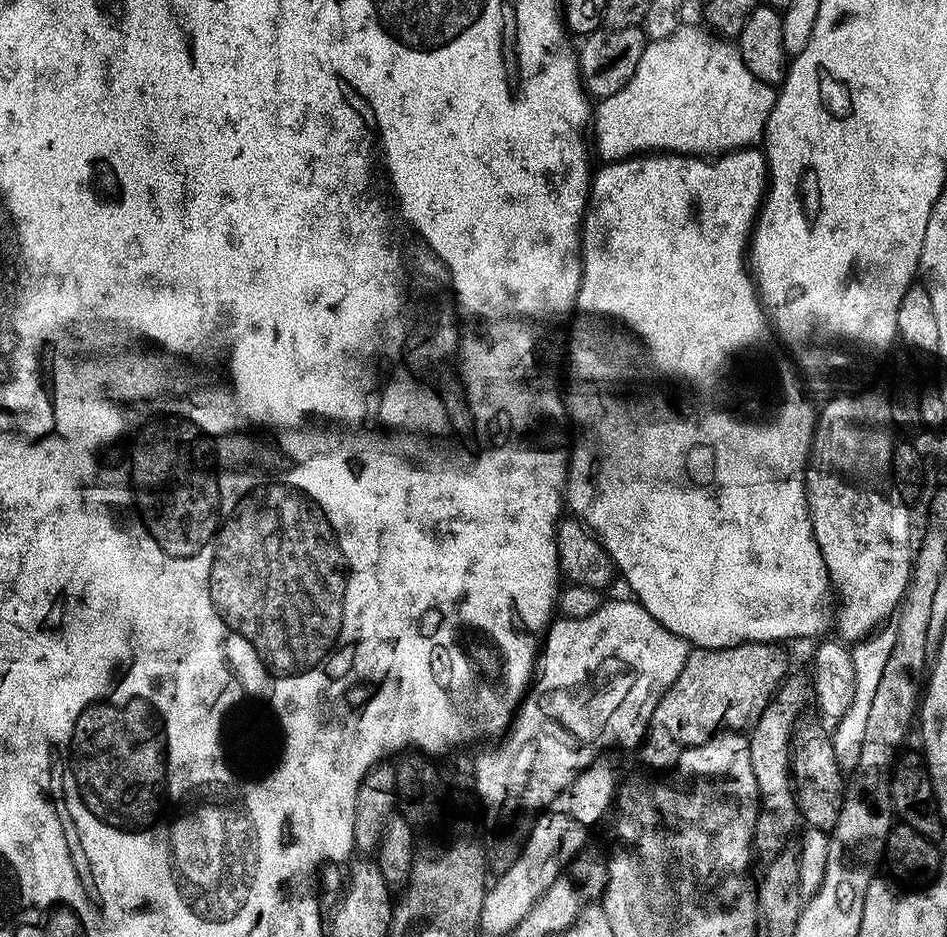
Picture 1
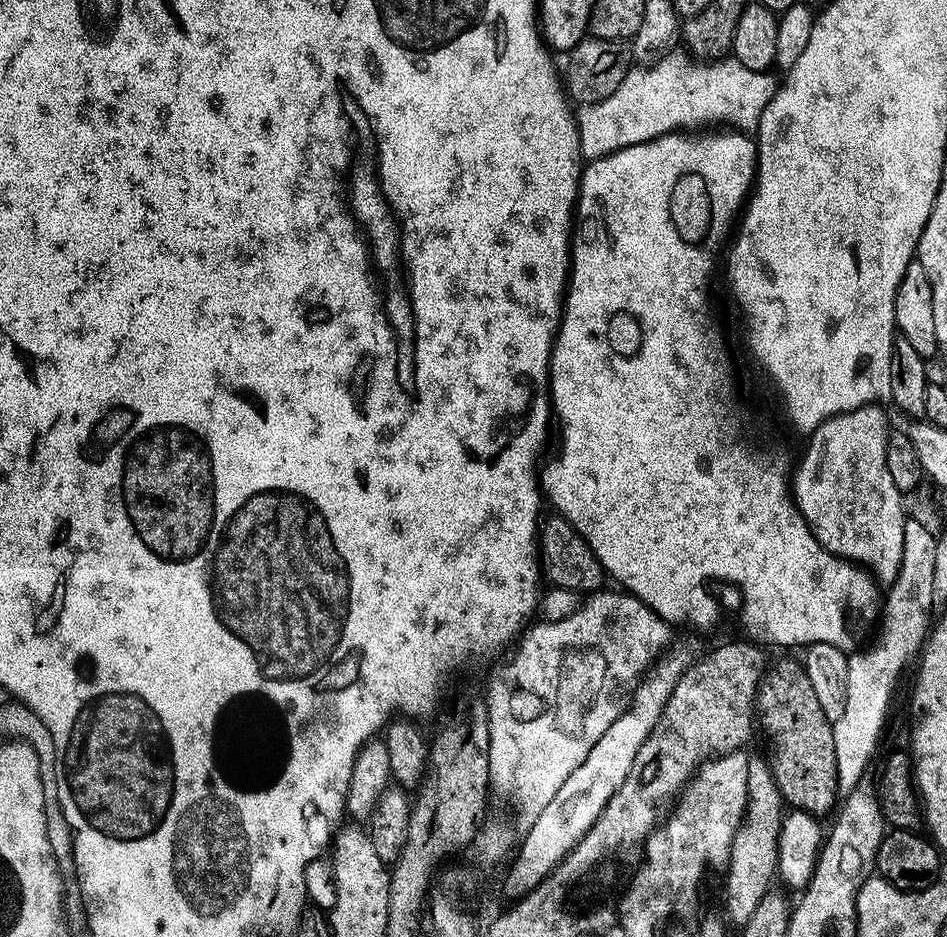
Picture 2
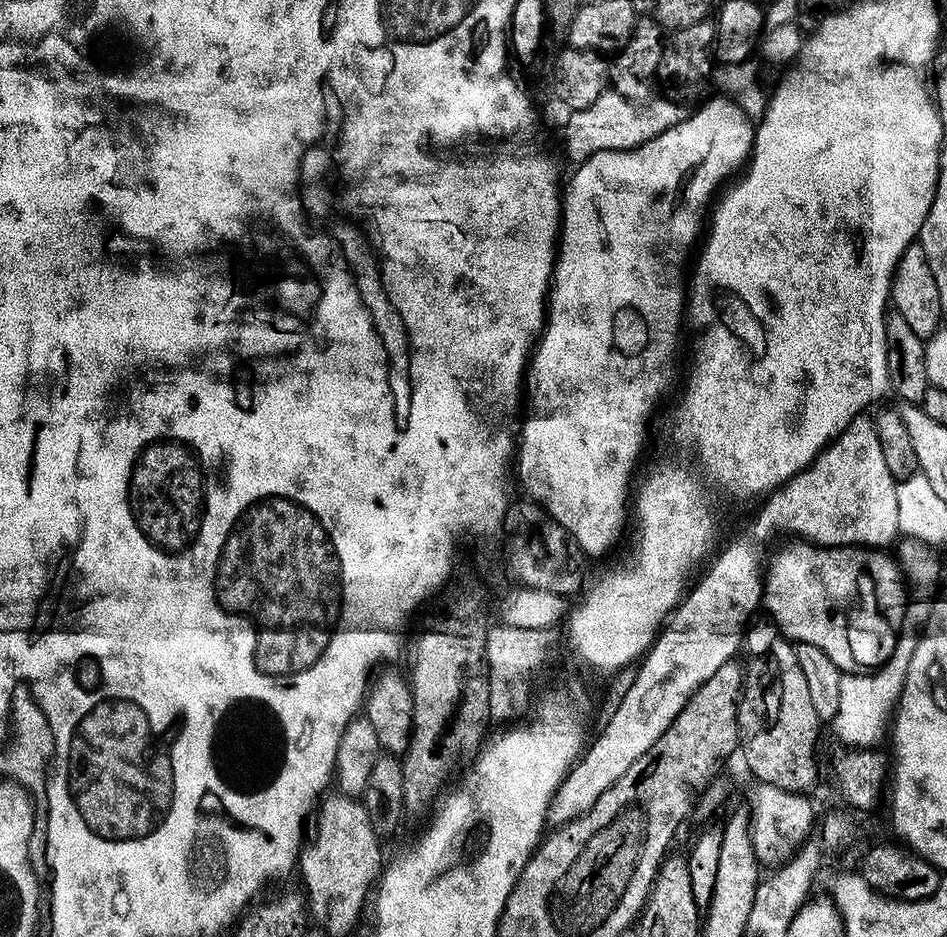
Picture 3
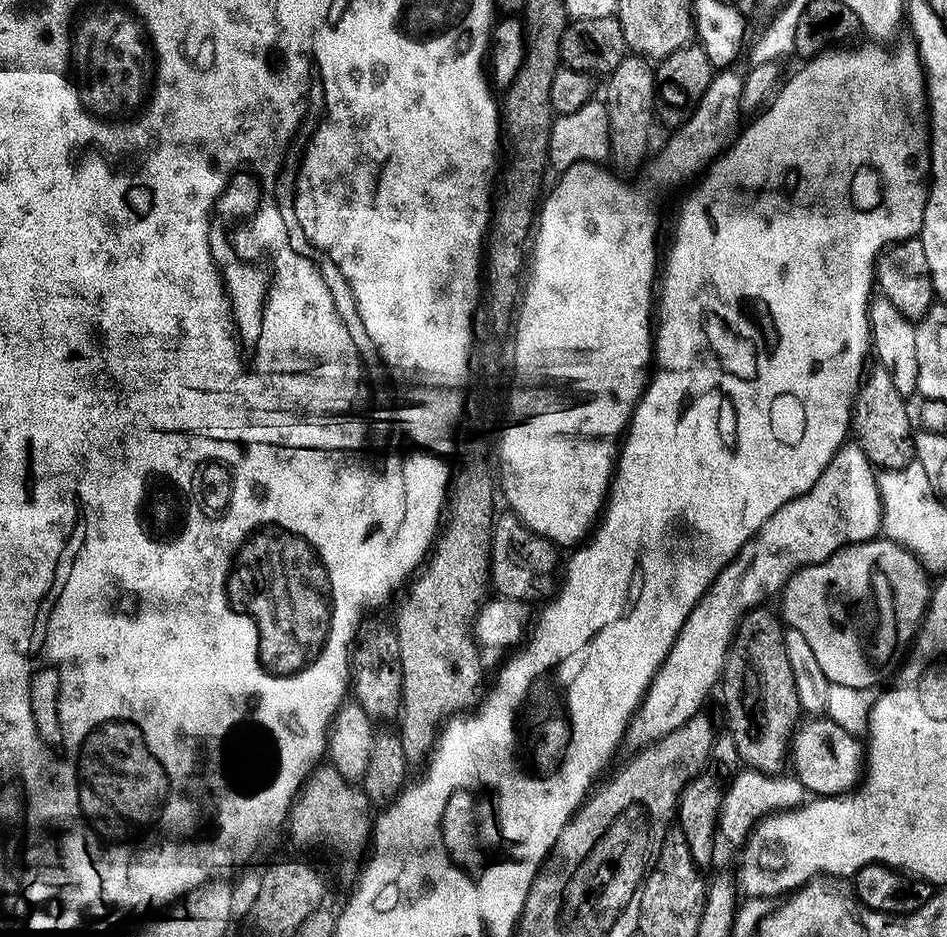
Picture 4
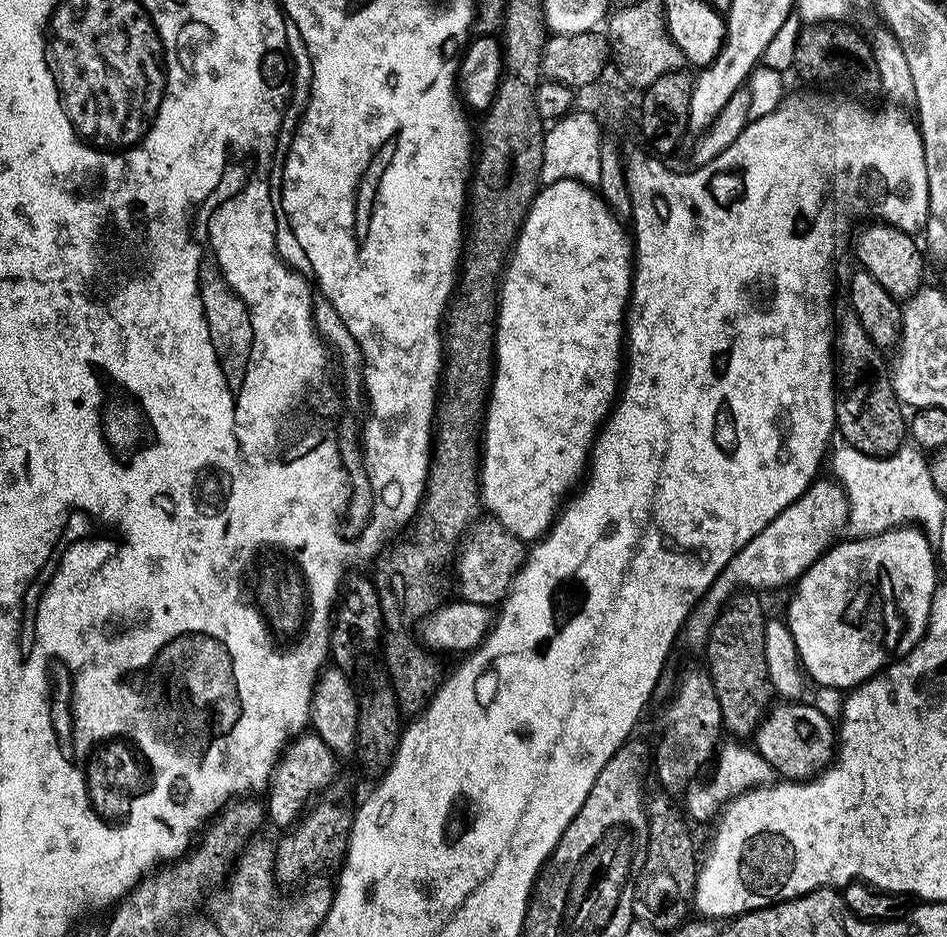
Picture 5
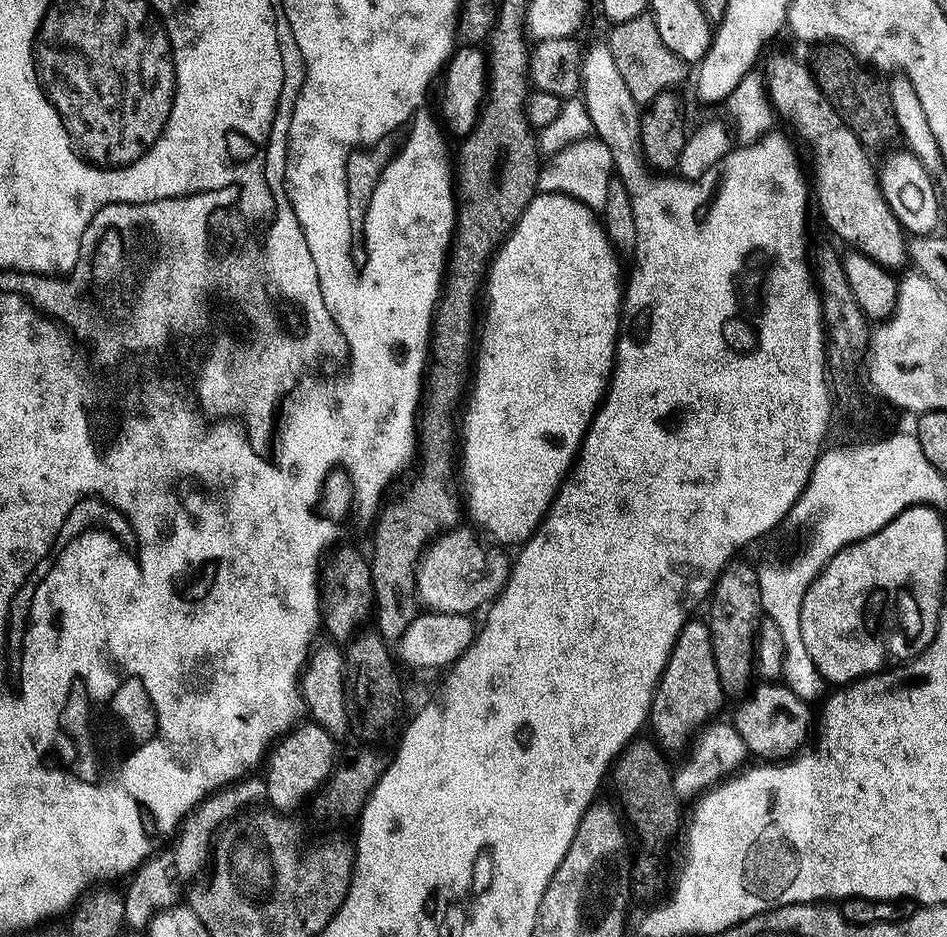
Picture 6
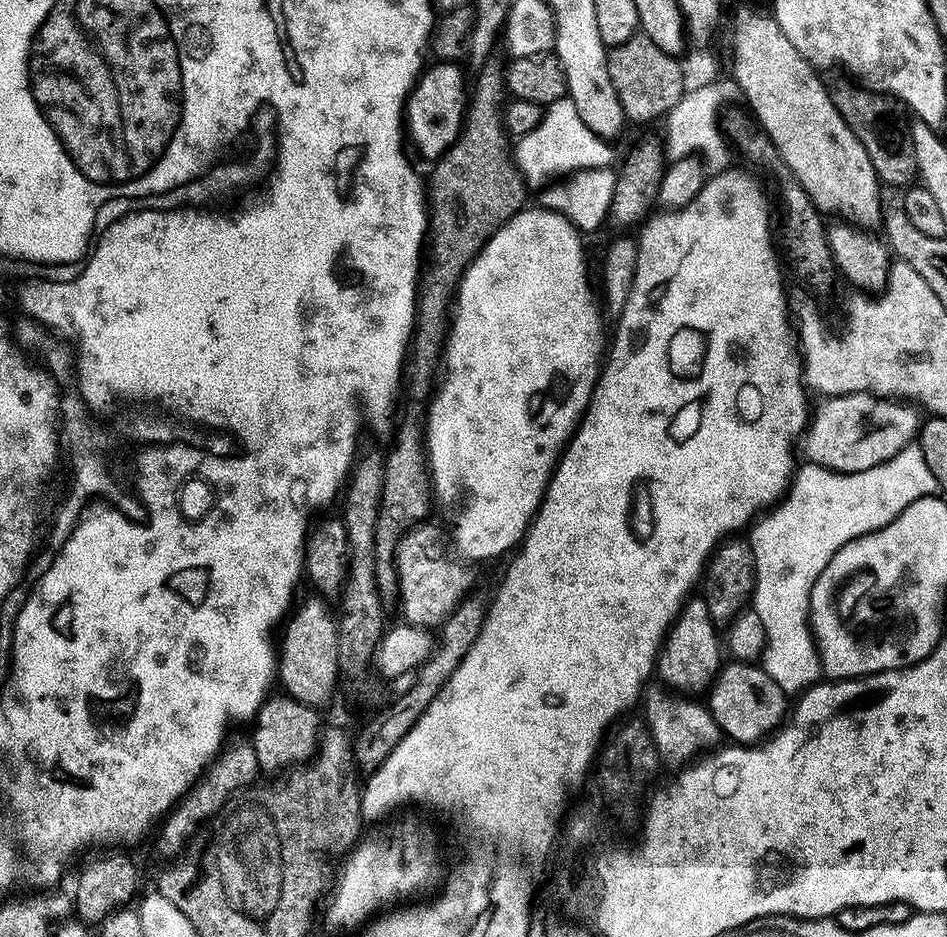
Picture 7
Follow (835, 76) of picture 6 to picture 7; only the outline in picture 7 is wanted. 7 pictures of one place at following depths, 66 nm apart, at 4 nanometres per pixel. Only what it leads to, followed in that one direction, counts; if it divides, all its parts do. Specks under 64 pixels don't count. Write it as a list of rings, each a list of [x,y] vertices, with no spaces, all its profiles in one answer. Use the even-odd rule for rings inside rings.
[[[863,86],[855,87],[831,89],[832,101],[838,114],[842,114],[846,126],[854,130],[854,138],[862,142],[862,150],[870,154],[870,162],[881,185],[893,184],[896,188],[901,187],[900,189],[911,185],[917,179],[915,152],[909,132],[909,121],[904,121],[904,116],[900,113],[901,105],[891,95],[874,92]]]

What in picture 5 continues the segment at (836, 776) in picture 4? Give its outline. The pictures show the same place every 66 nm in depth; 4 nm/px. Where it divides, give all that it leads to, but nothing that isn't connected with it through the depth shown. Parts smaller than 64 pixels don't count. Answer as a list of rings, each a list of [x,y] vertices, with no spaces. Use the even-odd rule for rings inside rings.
[[[812,702],[777,703],[767,709],[766,715],[755,727],[755,750],[776,774],[790,782],[806,780],[813,774],[823,772],[832,763],[838,747],[838,732],[833,721]]]

